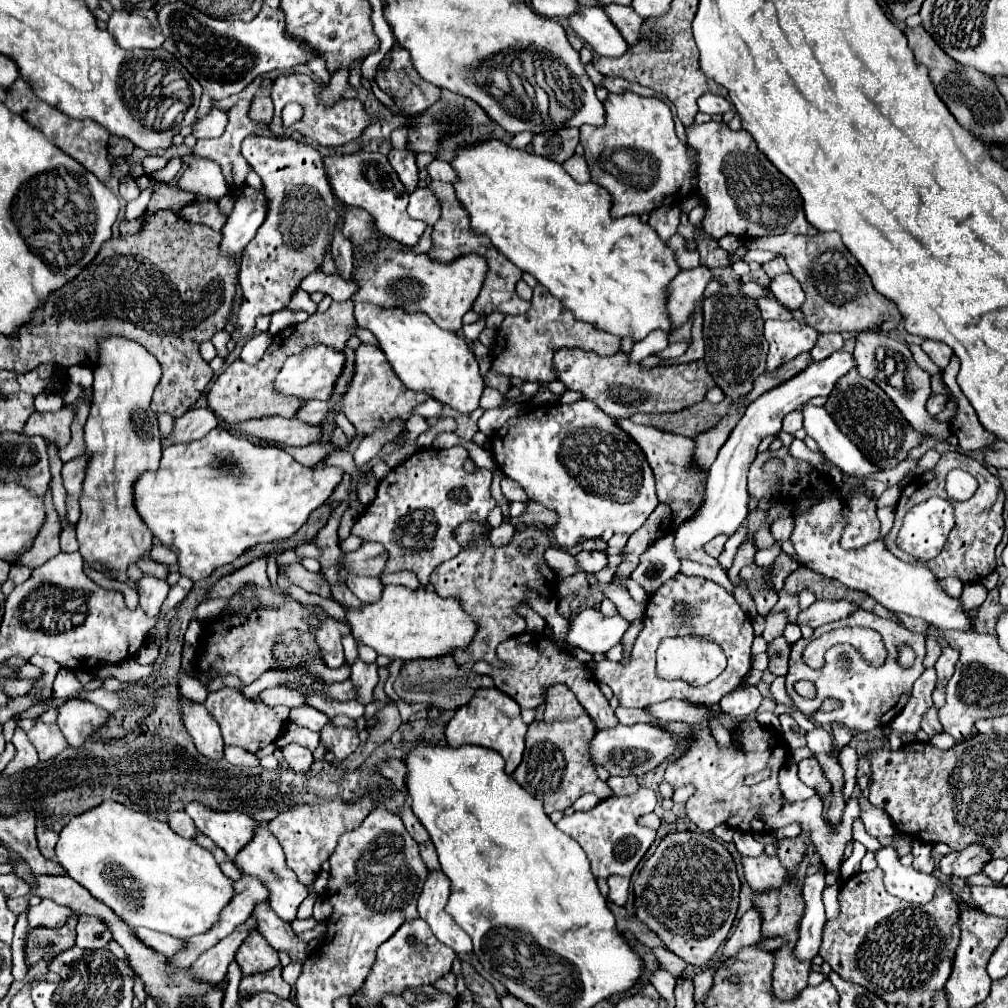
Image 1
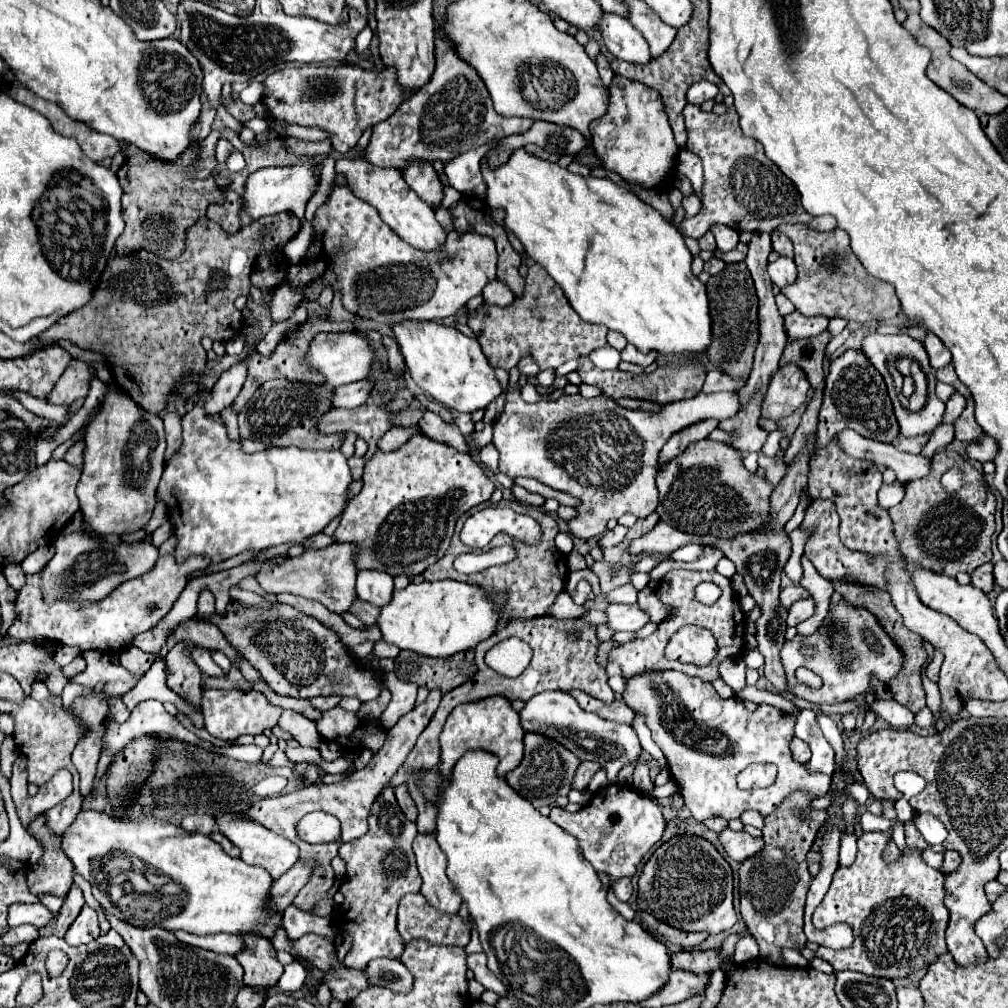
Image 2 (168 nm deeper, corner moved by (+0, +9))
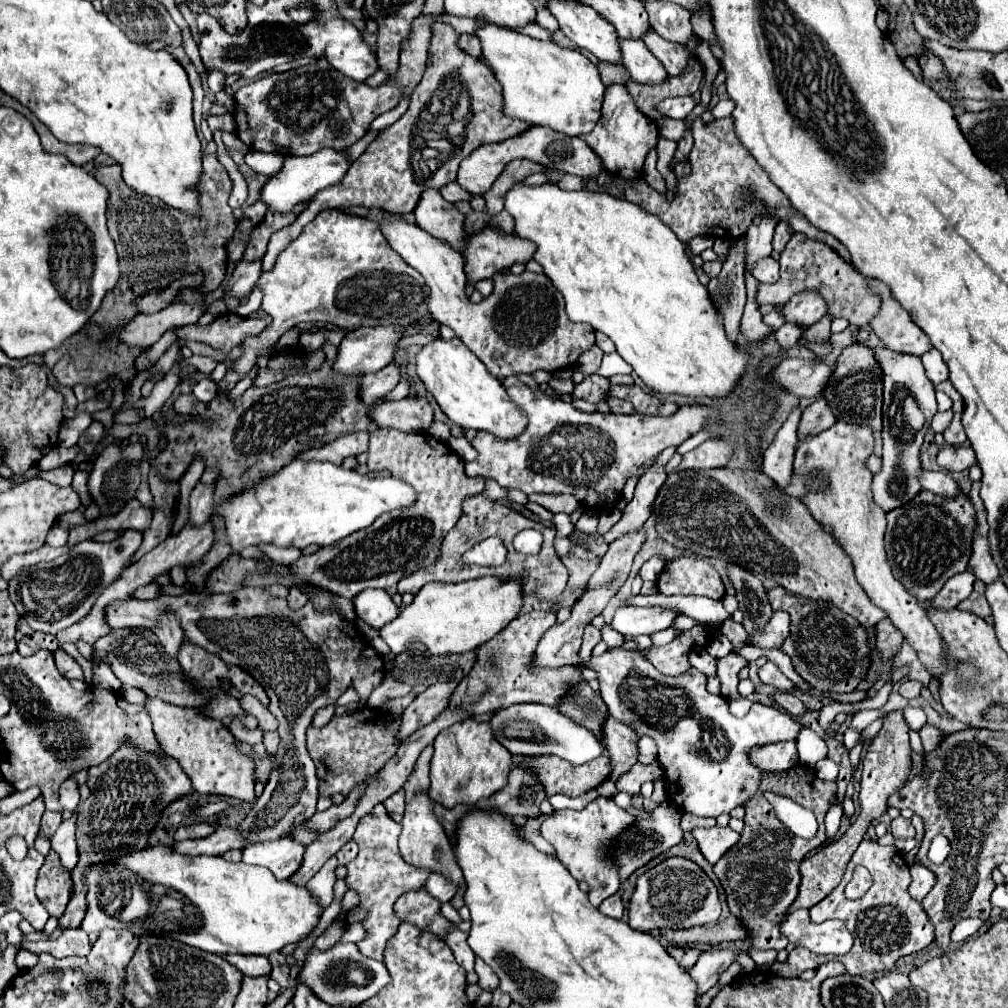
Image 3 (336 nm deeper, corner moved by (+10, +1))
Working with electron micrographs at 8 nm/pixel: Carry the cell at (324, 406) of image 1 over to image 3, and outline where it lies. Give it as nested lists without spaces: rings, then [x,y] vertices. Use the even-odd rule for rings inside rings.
[[[388,364],[386,368],[382,368],[376,374],[366,374],[360,380],[360,388],[358,388],[358,396],[362,400],[362,404],[372,406],[376,400],[384,398],[388,392],[394,390],[394,386],[400,382],[400,372],[398,372],[398,364]]]

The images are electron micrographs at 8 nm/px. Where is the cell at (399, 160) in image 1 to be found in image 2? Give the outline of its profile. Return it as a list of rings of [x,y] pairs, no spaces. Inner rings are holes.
[[[410,162],[404,172],[402,172],[404,180],[408,182],[408,186],[426,202],[430,204],[434,210],[440,206],[442,202],[442,182],[436,174],[436,170],[432,166],[428,166],[426,162]]]

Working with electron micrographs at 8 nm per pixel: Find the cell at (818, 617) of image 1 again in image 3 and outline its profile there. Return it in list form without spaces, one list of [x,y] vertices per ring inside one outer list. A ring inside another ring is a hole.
[[[774,612],[770,624],[766,624],[764,632],[754,634],[752,644],[758,648],[780,648],[790,634],[790,614]]]

